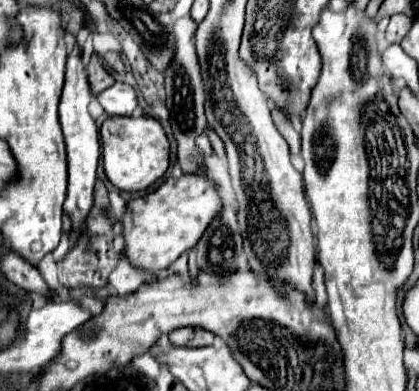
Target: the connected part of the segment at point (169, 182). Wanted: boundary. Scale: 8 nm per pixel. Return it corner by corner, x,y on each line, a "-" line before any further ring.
187,174
179,179
169,177
155,192
127,202
121,218
123,224
123,256
145,274
167,270
185,250
191,250
209,222
221,212
221,200
213,182
205,174

